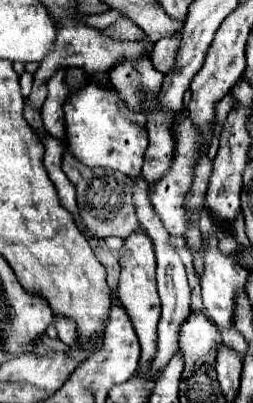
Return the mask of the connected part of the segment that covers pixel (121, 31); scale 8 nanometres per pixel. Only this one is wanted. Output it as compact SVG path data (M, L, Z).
M119 18L115 24L107 26L101 34L109 36L109 38L117 38L117 40L141 40L143 38L139 26L127 18Z

